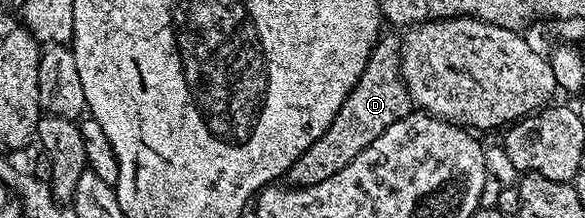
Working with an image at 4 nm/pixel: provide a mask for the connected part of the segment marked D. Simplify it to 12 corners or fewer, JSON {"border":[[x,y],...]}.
{"border":[[380,35],[329,130],[288,170],[292,188],[345,170],[412,111],[396,37]]}

